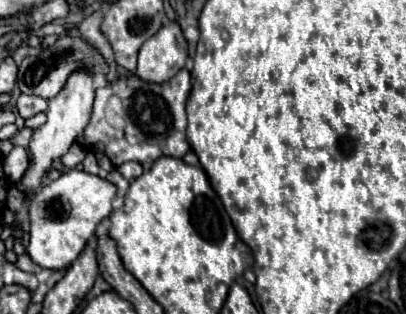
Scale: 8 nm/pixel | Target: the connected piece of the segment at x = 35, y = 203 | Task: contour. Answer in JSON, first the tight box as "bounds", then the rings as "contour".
{"bounds":[26,170,116,270],"contour":[[[68,170],[58,180],[44,178],[41,186],[30,196],[30,240],[26,246],[34,264],[48,270],[68,268],[84,250],[96,226],[112,212],[116,186],[100,176],[82,170]]]}

